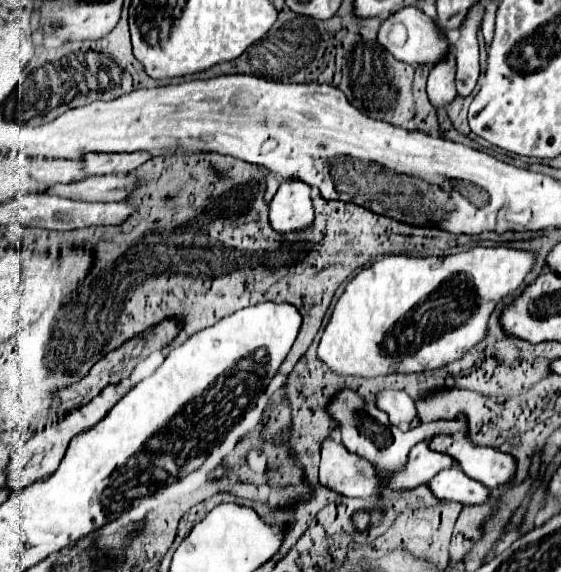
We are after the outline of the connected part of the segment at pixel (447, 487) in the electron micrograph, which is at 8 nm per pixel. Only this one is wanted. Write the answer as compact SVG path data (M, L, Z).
M443 469L433 477L427 487L431 493L441 501L457 501L463 505L475 505L485 503L489 489L481 485L479 481L473 481L461 473L461 469Z

